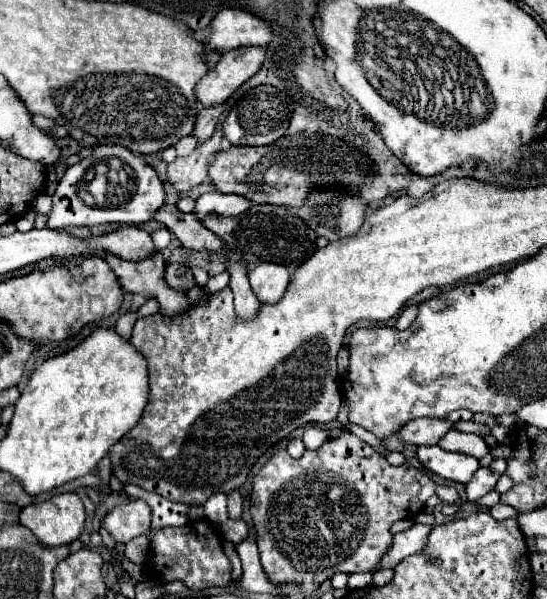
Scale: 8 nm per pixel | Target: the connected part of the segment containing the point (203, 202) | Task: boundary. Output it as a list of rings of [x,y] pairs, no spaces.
[[[211,191],[211,193],[203,193],[197,199],[195,217],[203,219],[205,215],[213,215],[213,213],[225,215],[225,217],[237,217],[237,215],[245,213],[247,207],[251,207],[251,201],[241,195],[227,195],[227,193]]]

